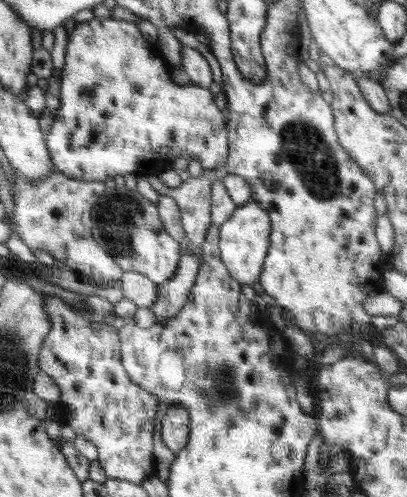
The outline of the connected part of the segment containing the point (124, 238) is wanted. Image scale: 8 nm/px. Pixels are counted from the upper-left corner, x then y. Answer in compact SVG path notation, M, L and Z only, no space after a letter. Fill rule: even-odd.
M108 188L91 210L92 238L124 272L136 271L155 284L174 276L180 263L180 244L165 231L156 204L142 197L137 190Z

